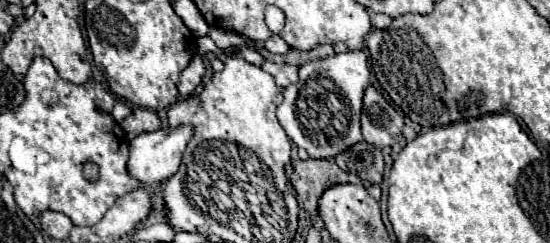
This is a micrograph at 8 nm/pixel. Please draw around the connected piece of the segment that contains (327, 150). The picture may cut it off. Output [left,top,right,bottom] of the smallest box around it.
[276,51,370,159]

